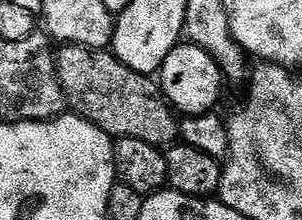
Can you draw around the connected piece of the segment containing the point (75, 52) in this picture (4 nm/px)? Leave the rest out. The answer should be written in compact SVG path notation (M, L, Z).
M63 44L55 55L55 67L70 109L99 126L105 133L116 139L145 140L145 144L160 148L172 145L180 137L180 119L157 93L156 83L148 75L128 70L114 53L106 49L90 50L87 46Z

